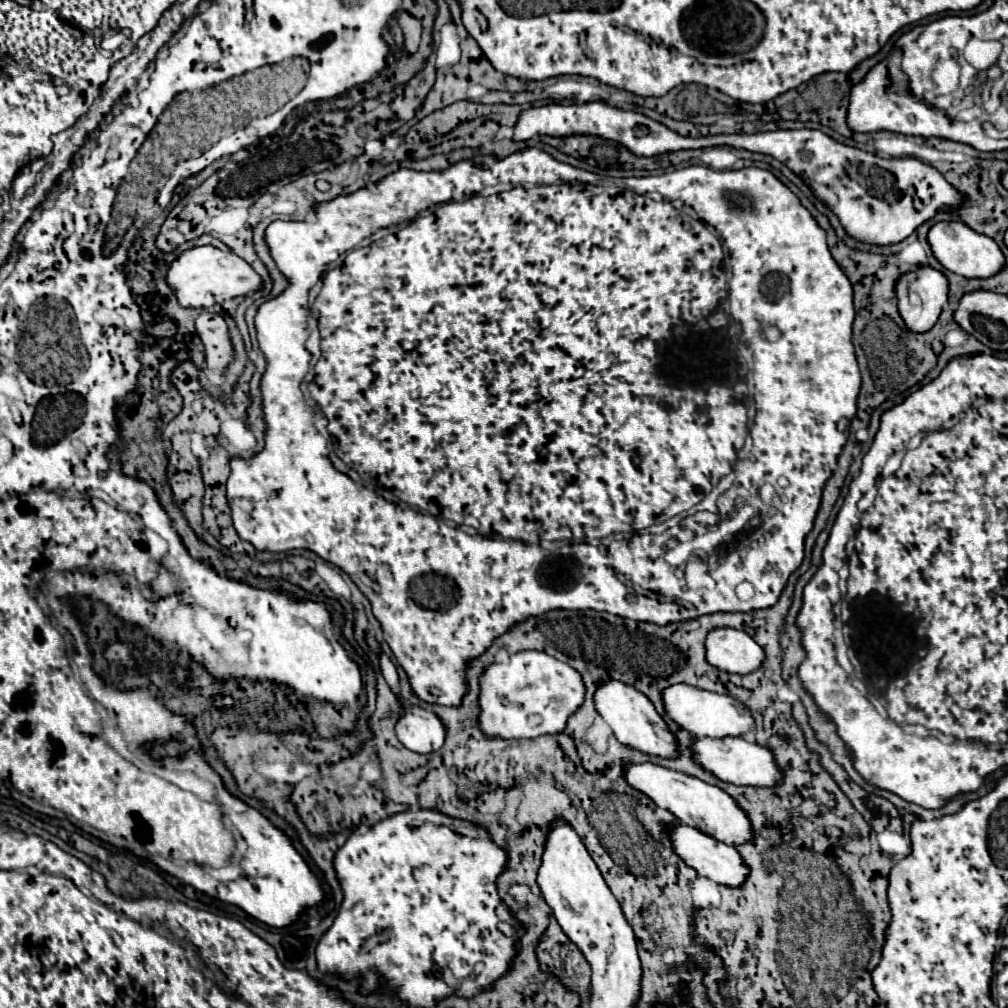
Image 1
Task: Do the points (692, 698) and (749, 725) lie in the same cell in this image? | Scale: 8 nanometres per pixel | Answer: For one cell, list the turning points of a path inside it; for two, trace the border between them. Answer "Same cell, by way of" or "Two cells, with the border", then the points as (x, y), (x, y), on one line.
Same cell, by way of (721, 716)

